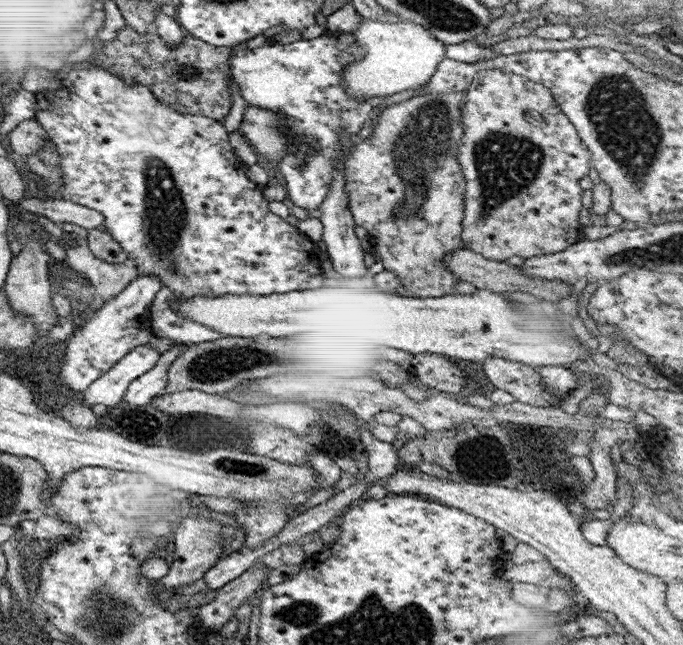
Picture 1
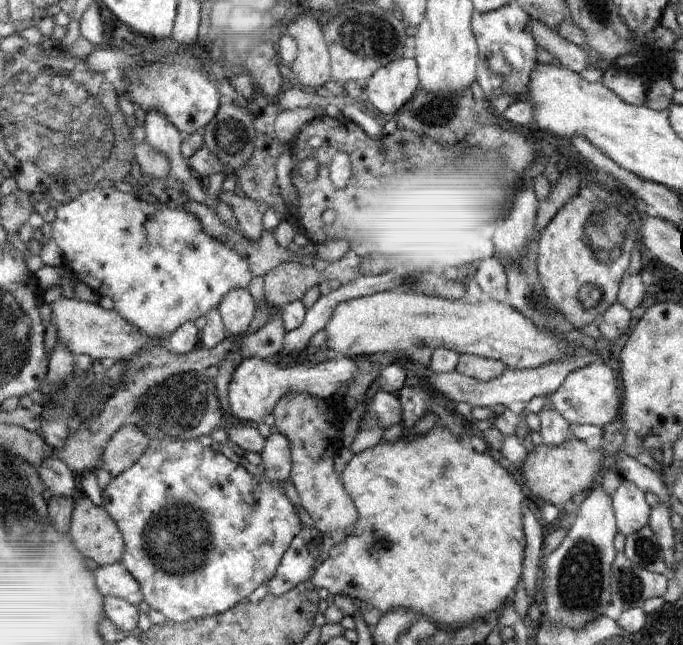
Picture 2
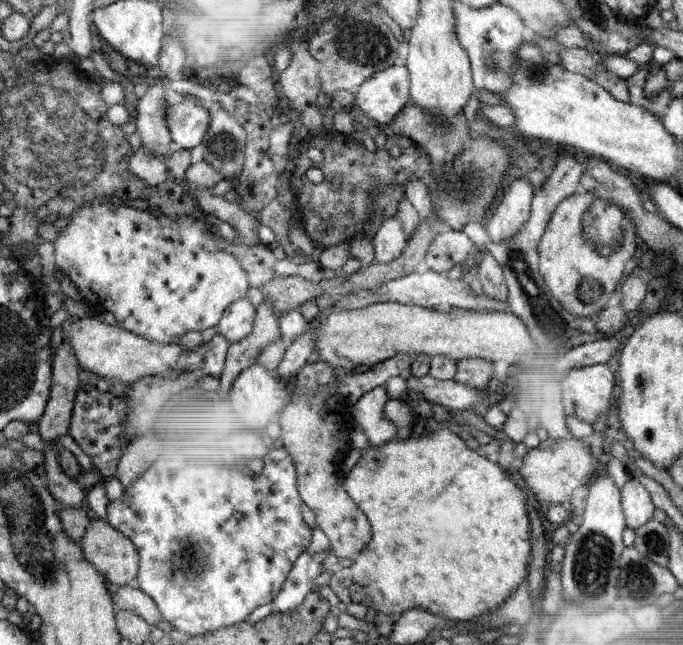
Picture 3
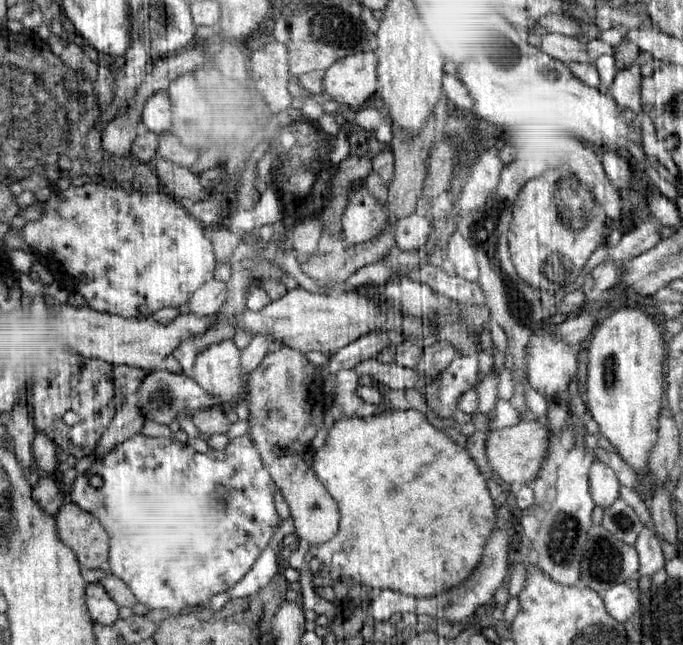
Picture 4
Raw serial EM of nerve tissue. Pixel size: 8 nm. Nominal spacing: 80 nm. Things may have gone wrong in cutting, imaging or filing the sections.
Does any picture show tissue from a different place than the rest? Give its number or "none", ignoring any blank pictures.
1

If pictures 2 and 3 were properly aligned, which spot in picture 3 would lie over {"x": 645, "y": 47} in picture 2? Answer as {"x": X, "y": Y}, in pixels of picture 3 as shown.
{"x": 635, "y": 46}

